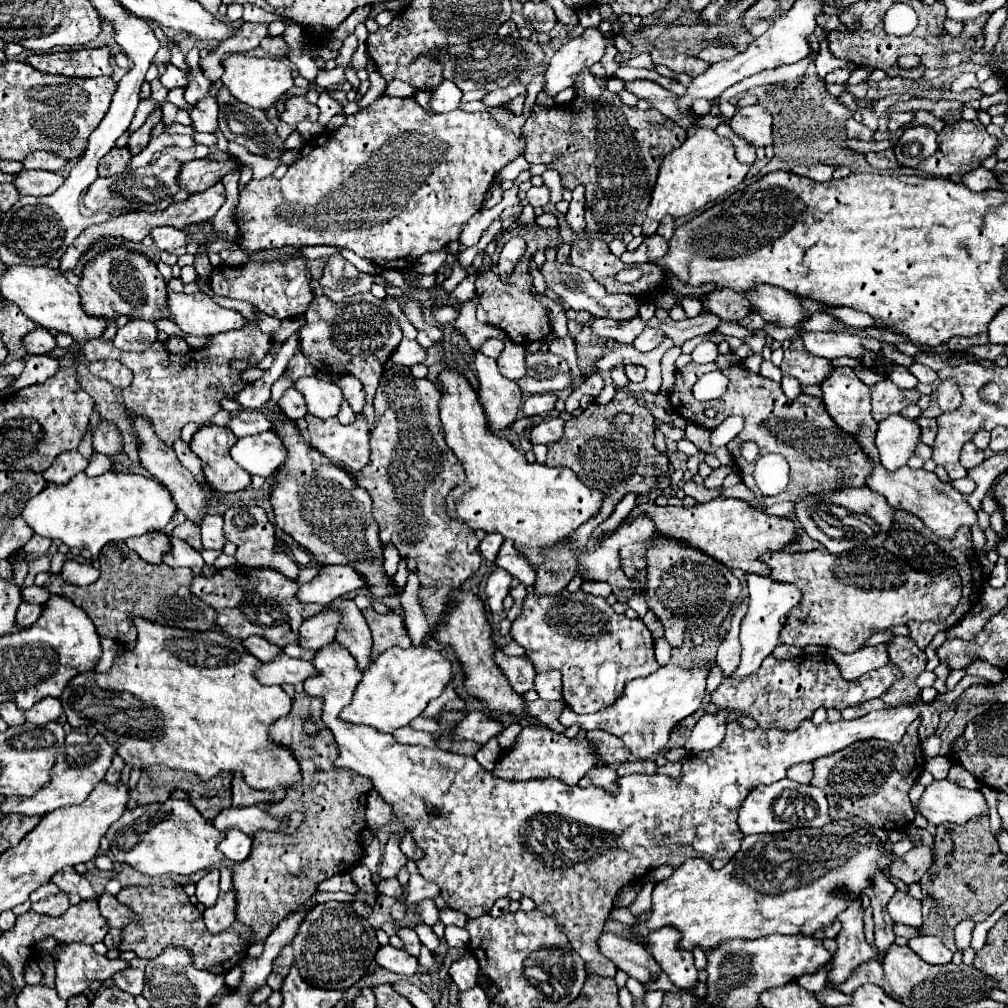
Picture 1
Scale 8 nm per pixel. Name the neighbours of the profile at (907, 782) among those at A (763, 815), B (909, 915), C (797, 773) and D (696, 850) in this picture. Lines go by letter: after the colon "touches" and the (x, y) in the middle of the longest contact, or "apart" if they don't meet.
A: touches (821, 789)
B: apart
C: touches (813, 773)
D: touches (863, 741)

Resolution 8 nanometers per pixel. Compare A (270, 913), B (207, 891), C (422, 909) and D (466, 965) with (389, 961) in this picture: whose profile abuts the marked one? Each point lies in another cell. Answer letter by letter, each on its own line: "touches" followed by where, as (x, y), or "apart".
A: apart
B: apart
C: apart
D: apart

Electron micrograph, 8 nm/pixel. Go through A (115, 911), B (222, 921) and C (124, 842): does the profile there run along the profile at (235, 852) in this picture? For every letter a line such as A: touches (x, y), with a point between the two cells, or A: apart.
A: apart
B: apart
C: touches (220, 842)

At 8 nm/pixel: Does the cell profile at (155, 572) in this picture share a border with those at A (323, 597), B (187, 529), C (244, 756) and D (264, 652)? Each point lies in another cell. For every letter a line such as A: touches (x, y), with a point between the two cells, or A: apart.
A: apart
B: apart
C: touches (162, 624)
D: apart

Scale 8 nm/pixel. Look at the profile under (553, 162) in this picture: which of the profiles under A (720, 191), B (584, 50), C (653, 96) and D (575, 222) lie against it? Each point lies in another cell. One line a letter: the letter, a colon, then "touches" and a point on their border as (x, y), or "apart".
A: touches (658, 172)
B: touches (577, 74)
C: touches (669, 118)
D: touches (585, 205)

